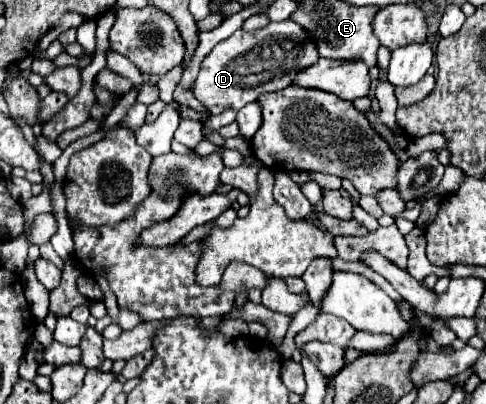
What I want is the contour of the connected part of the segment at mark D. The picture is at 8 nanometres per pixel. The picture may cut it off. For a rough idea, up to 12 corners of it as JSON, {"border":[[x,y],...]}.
{"border":[[290,18],[240,28],[194,96],[220,114],[284,90],[318,50]]}

